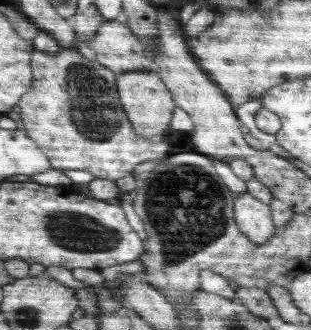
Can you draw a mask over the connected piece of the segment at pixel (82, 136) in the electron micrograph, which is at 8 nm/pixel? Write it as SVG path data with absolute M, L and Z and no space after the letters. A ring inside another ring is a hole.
M76 48L50 55L34 49L30 91L17 103L28 137L46 153L51 167L84 170L96 178L118 181L144 161L166 158L171 151L166 135L143 138L133 132L121 104L116 75L97 61L84 58Z

